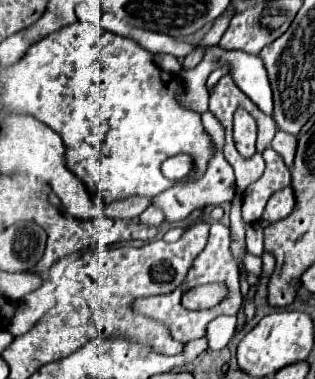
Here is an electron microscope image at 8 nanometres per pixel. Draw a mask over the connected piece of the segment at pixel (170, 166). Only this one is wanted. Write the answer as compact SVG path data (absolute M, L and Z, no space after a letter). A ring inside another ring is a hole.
M175 155L175 157L171 157L169 161L165 161L165 163L161 165L161 169L163 169L163 175L165 175L169 181L173 181L173 183L185 181L185 179L191 175L193 159L191 159L191 155Z

